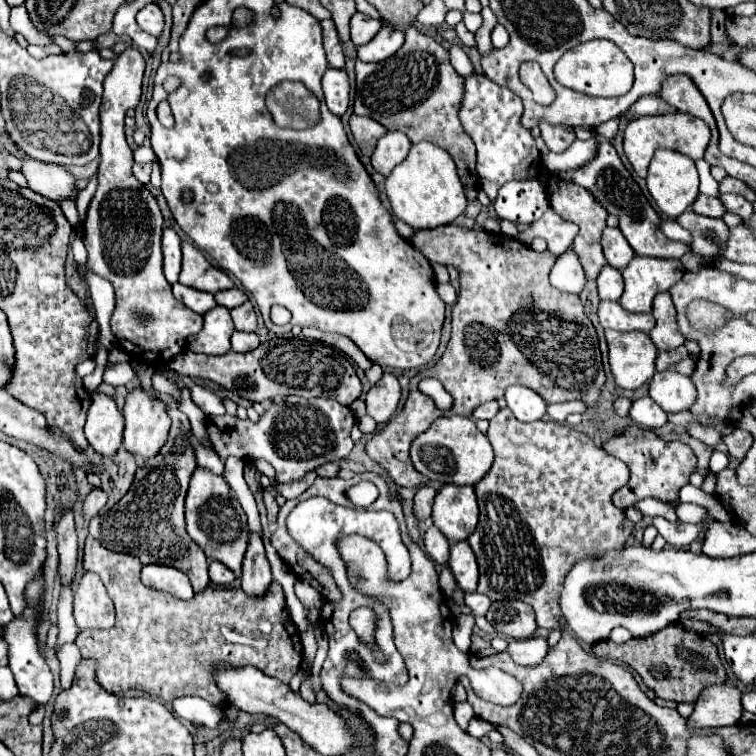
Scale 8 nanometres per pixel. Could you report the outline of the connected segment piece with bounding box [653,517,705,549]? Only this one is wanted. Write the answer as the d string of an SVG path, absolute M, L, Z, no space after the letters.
M655 517L653 525L657 527L659 535L663 535L663 539L675 549L685 549L689 543L693 543L697 539L701 527L705 527L703 523L699 523L699 525L689 525L689 523L681 523L681 521L669 523L661 517Z

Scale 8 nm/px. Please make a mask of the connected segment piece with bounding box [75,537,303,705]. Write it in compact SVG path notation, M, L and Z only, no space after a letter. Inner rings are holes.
M87 537L85 541L85 555L83 555L83 567L87 571L93 571L101 577L103 585L107 587L107 595L115 603L117 611L117 623L111 629L81 629L75 645L79 647L83 657L93 657L97 661L97 681L103 689L109 693L123 693L127 689L139 689L149 695L161 697L163 701L173 701L185 695L199 695L211 703L225 703L223 693L217 689L215 681L211 679L211 669L215 663L227 663L227 665L255 665L265 675L271 675L283 683L289 683L295 671L299 669L303 661L303 645L299 639L299 629L289 621L289 611L285 603L283 587L273 581L273 587L261 597L249 597L241 589L235 587L215 587L209 585L205 591L195 593L193 599L181 601L171 597L169 593L149 589L141 583L141 563L133 559L133 555L125 553L113 553L97 543L97 539ZM269 621L271 633L259 637L259 623Z

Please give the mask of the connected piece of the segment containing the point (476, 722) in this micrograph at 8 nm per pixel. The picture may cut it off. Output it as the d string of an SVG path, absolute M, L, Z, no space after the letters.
M473 717L473 719L469 721L467 733L469 733L469 735L473 735L473 737L483 737L483 735L485 735L485 733L489 733L491 729L493 729L493 725L491 725L491 723L485 723L483 719Z

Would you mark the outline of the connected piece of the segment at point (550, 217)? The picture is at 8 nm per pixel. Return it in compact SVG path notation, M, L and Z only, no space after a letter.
M553 209L545 211L545 215L535 221L527 231L519 234L518 240L530 246L533 237L543 237L547 241L547 249L553 255L561 255L563 251L569 249L569 239L575 239L579 227L575 223L569 223L565 219L561 219L561 215L557 215Z

